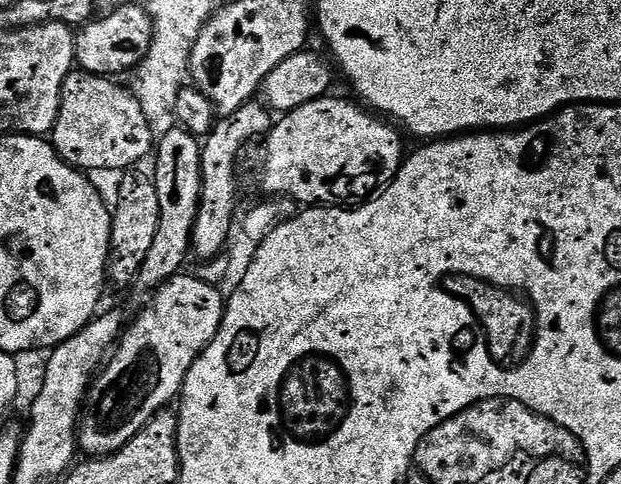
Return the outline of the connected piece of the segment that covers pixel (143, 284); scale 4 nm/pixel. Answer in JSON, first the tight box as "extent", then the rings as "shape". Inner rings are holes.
{"extent":[134,128,202,296],"shape":[[[173,128],[159,138],[154,150],[156,174],[154,181],[158,192],[158,232],[154,232],[154,244],[142,260],[142,268],[134,279],[134,287],[143,296],[151,295],[185,269],[184,261],[190,258],[192,249],[192,229],[196,223],[202,192],[202,172],[200,171],[201,143],[197,135],[189,134],[183,128]]]}

